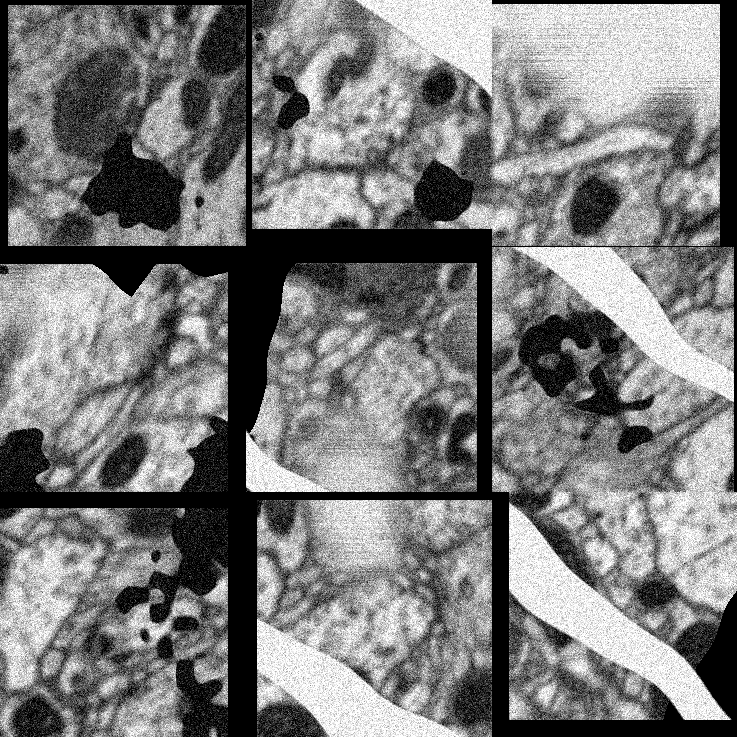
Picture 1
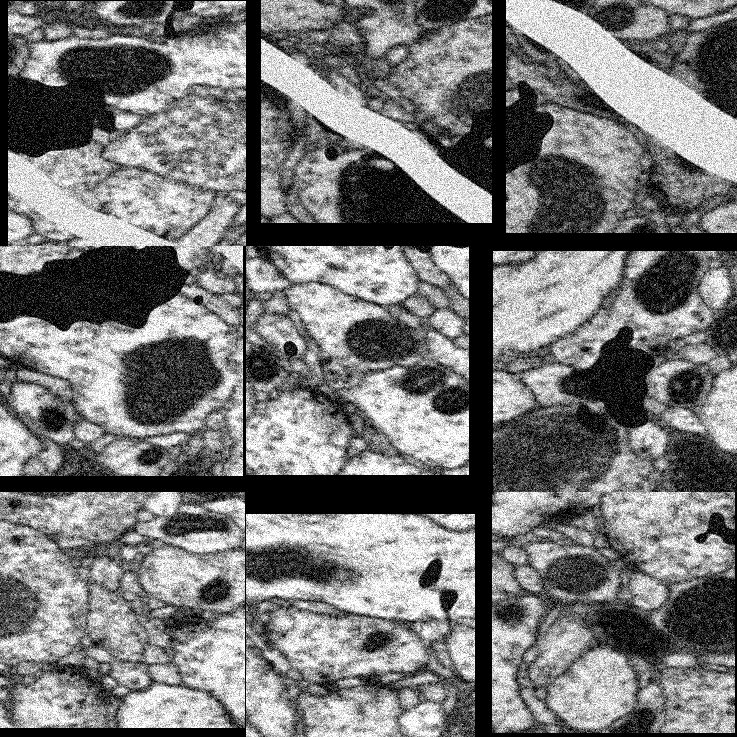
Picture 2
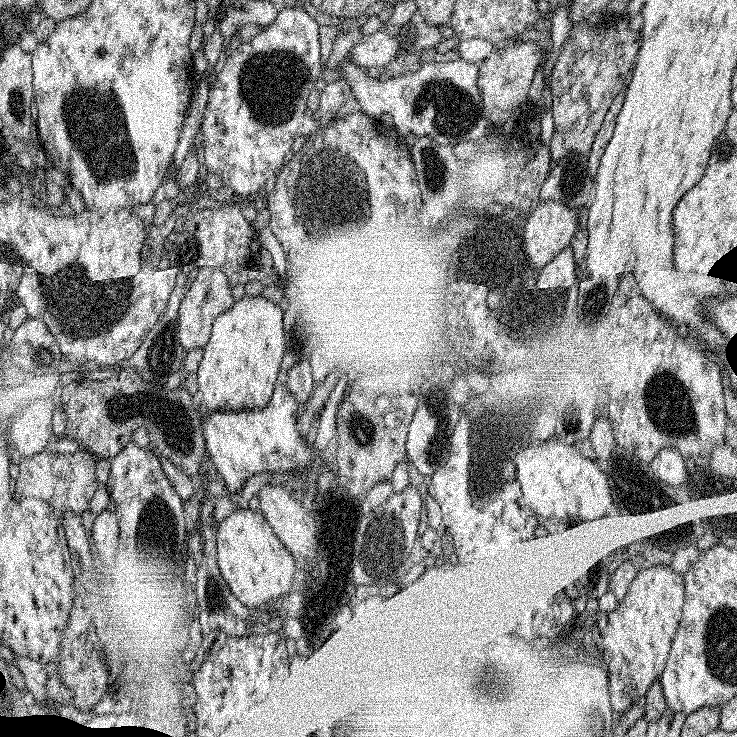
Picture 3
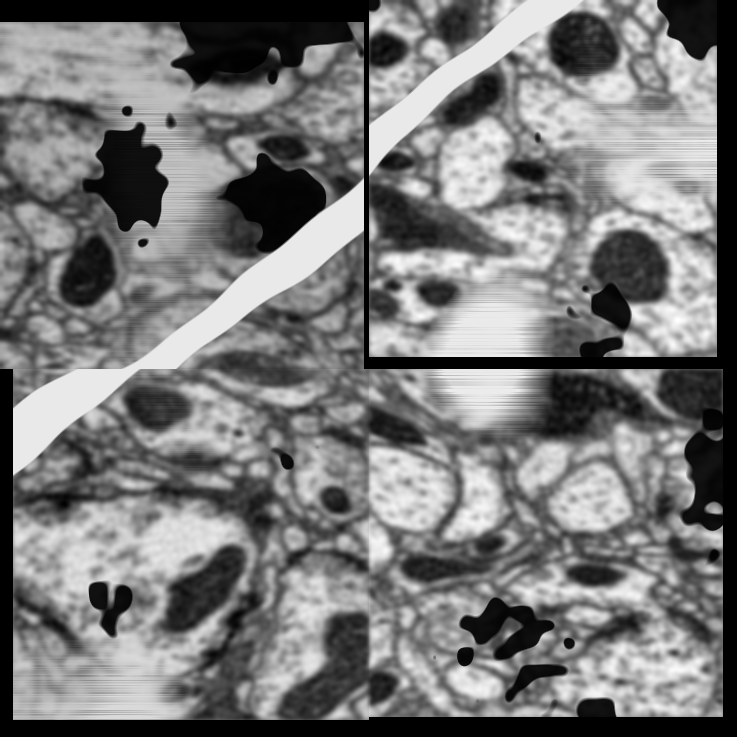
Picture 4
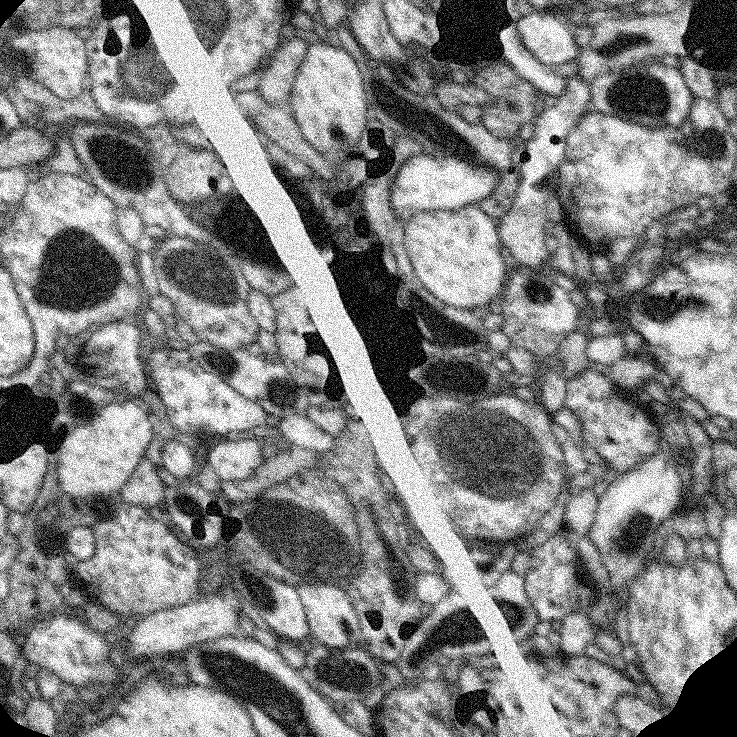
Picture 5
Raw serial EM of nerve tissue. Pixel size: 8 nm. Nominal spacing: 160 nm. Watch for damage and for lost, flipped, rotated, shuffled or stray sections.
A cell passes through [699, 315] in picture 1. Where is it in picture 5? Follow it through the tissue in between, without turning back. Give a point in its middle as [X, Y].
[454, 254]

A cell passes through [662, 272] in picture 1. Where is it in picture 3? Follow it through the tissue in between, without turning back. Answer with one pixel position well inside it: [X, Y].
[103, 412]

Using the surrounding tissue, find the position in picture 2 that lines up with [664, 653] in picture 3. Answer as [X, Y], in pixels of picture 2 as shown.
[351, 297]

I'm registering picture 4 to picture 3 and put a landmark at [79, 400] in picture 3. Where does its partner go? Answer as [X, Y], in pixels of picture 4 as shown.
[442, 643]

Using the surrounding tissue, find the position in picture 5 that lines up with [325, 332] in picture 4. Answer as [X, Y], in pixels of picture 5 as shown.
[346, 450]

